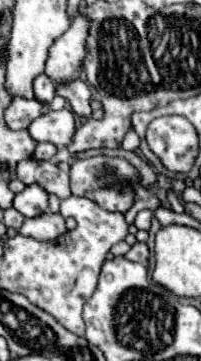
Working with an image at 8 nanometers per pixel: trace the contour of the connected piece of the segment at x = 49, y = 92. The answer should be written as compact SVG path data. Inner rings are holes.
M45 74L37 76L37 80L33 82L33 88L35 88L35 100L39 100L41 104L51 104L55 96L55 84Z

